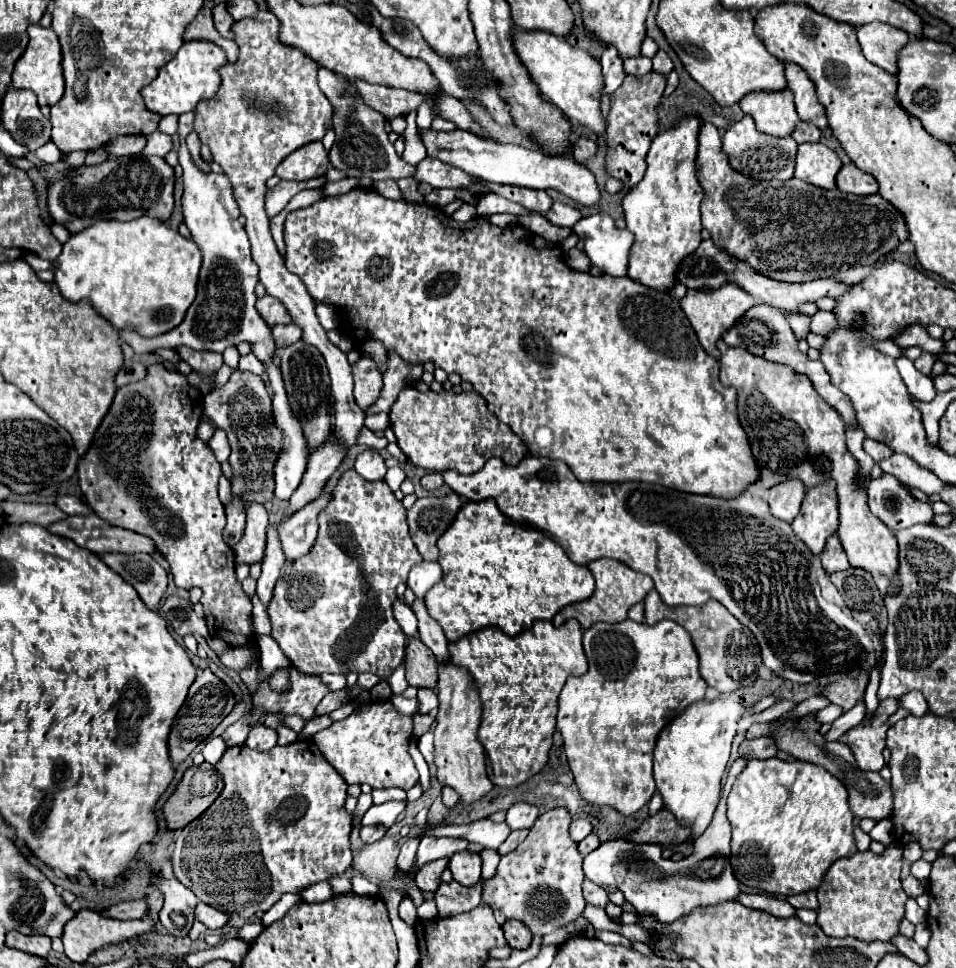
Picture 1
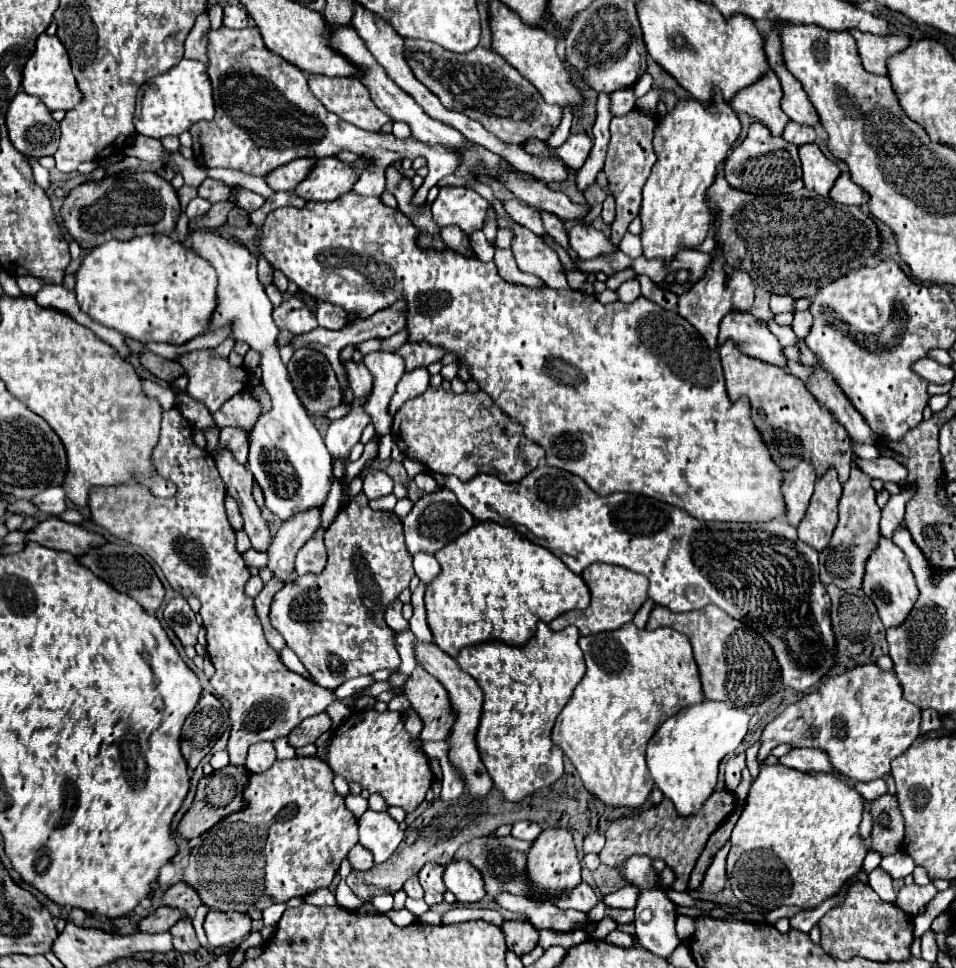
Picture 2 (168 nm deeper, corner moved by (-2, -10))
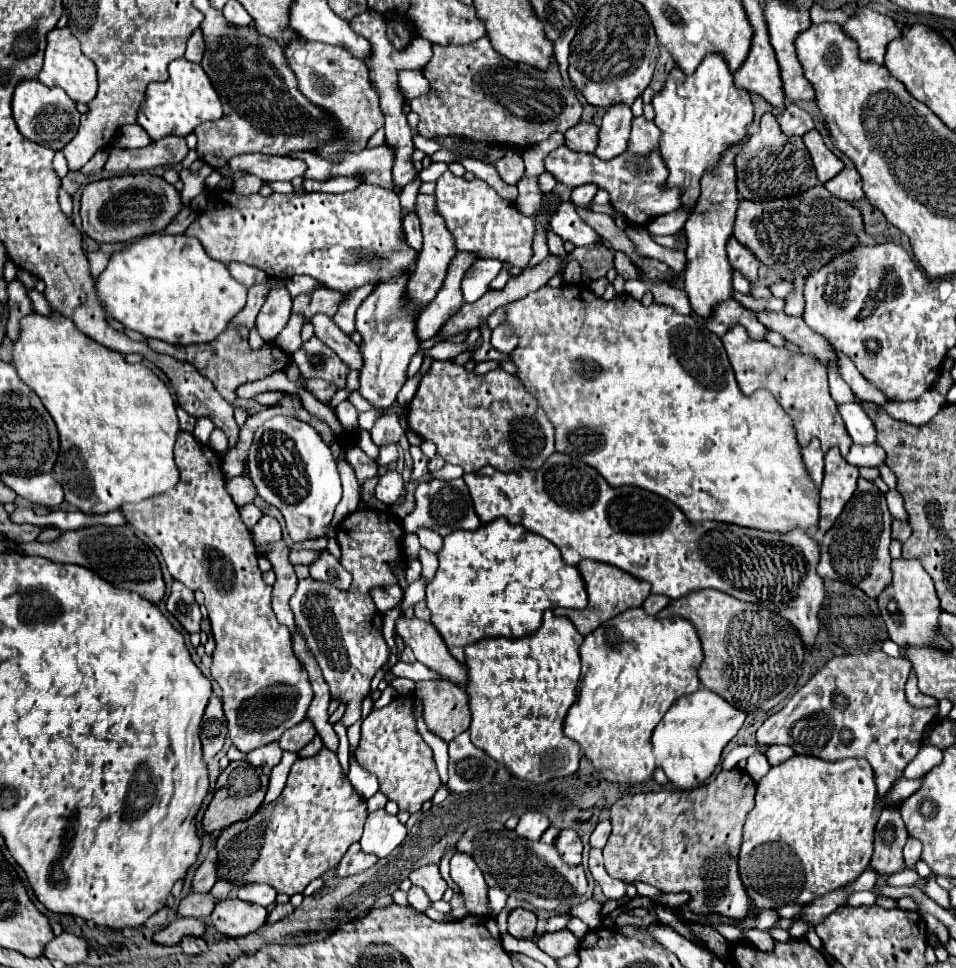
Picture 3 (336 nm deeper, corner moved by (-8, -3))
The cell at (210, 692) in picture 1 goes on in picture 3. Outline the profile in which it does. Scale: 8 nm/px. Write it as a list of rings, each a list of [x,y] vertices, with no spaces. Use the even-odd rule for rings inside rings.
[[[210,697],[200,725],[202,753],[206,763],[210,763],[210,759],[222,749],[226,735],[228,735],[228,725],[222,711],[222,701],[218,697]]]

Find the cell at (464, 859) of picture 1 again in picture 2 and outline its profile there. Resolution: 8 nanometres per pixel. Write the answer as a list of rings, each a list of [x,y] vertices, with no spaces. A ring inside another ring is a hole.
[[[452,860],[444,870],[444,884],[462,904],[476,904],[484,898],[484,884],[468,860]]]

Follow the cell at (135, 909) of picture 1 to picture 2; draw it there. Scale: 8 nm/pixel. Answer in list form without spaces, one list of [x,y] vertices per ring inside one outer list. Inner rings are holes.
[[[160,906],[154,914],[146,916],[140,920],[140,930],[142,932],[166,932],[170,930],[178,920],[182,920],[186,914],[176,910],[176,908],[168,908],[168,906]]]

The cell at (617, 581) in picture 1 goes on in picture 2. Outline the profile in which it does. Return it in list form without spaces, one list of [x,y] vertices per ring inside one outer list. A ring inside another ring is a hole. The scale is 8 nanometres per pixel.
[[[592,564],[582,572],[582,578],[586,586],[590,588],[592,602],[586,610],[578,612],[566,612],[558,618],[554,618],[548,626],[552,630],[562,630],[566,624],[574,624],[580,630],[580,636],[604,632],[604,630],[616,630],[624,626],[626,622],[632,622],[638,608],[648,600],[648,578],[636,572],[630,572],[622,566],[610,566],[610,564]]]

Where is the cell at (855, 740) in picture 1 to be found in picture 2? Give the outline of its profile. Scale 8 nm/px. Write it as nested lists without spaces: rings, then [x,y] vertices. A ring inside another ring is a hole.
[[[864,664],[828,677],[818,690],[768,722],[760,736],[758,760],[762,762],[778,744],[818,748],[828,754],[830,764],[842,776],[870,782],[890,774],[890,762],[910,748],[920,734],[918,728],[920,708],[902,700],[902,686],[894,670],[884,672],[876,664]]]

